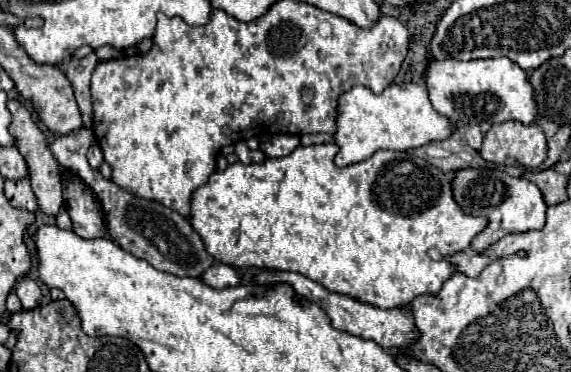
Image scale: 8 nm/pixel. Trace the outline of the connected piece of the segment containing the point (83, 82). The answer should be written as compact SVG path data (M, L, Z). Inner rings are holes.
M96 53L82 59L72 59L66 67L66 77L74 87L74 95L90 95L90 77L98 65Z

